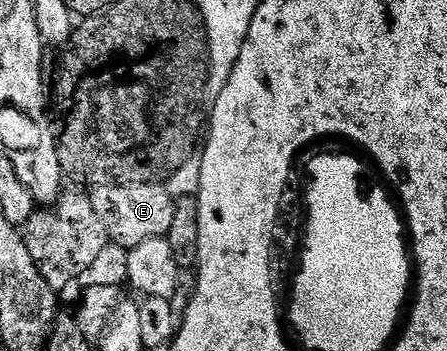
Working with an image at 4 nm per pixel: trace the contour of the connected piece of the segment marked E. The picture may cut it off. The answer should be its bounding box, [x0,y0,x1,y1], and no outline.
[90,183,175,249]

